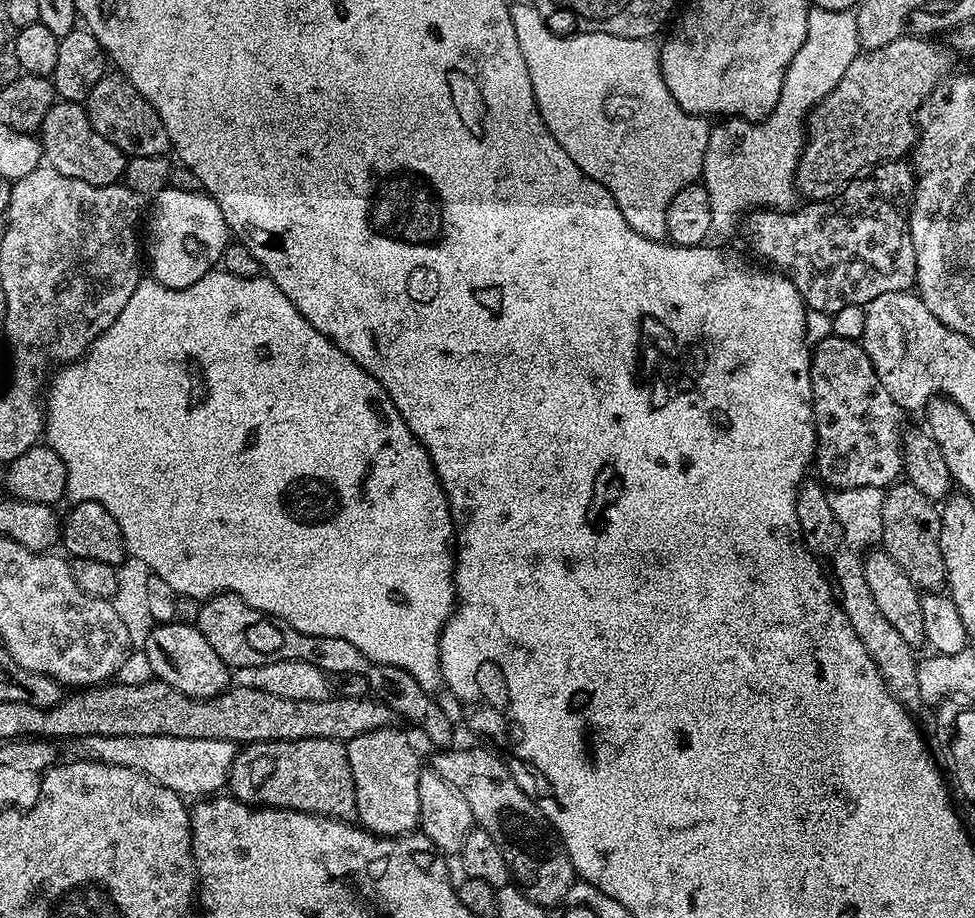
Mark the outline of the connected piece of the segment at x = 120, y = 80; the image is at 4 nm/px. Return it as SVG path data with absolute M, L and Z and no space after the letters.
M109 71L96 85L94 90L90 90L86 101L90 126L106 138L118 150L124 152L125 157L134 156L163 156L169 151L168 131L166 126L162 126L162 118L158 118L158 110L150 106L142 94L131 82L121 73Z

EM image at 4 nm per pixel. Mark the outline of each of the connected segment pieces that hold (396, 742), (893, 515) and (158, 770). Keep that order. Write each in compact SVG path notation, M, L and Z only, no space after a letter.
M396 727L370 730L370 734L358 734L358 738L347 741L356 791L355 819L375 836L406 836L417 831L420 822L418 778L422 763L407 734Z
M897 482L886 491L882 508L883 549L890 554L916 588L936 592L945 587L945 560L941 550L941 516L939 507L920 490L907 482Z
M88 735L75 739L73 744L76 752L74 754L81 759L126 766L128 769L146 774L157 784L164 785L185 798L204 798L221 791L228 783L230 766L233 765L238 751L236 744L224 739L174 738L173 735Z

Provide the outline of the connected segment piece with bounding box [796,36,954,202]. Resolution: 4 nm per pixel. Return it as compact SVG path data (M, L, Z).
M903 36L881 48L861 51L860 55L854 58L854 62L850 62L850 66L846 66L846 74L842 74L842 82L838 82L838 86L834 86L834 90L830 90L830 94L826 94L822 103L808 113L804 148L800 151L800 161L796 167L796 191L805 201L830 200L865 170L875 168L877 164L882 164L886 160L898 160L909 155L918 135L915 122L916 112L922 106L924 99L941 87L940 79L951 70L952 59L954 59L953 53L943 43L940 43L941 45L932 43L936 42L918 36Z

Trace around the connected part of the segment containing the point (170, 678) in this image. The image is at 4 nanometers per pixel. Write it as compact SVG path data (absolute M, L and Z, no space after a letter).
M195 623L156 624L153 632L144 640L144 656L148 659L148 668L153 677L192 698L205 700L217 696L219 692L227 692L230 687L228 675L230 669L218 658L214 646L206 642Z

